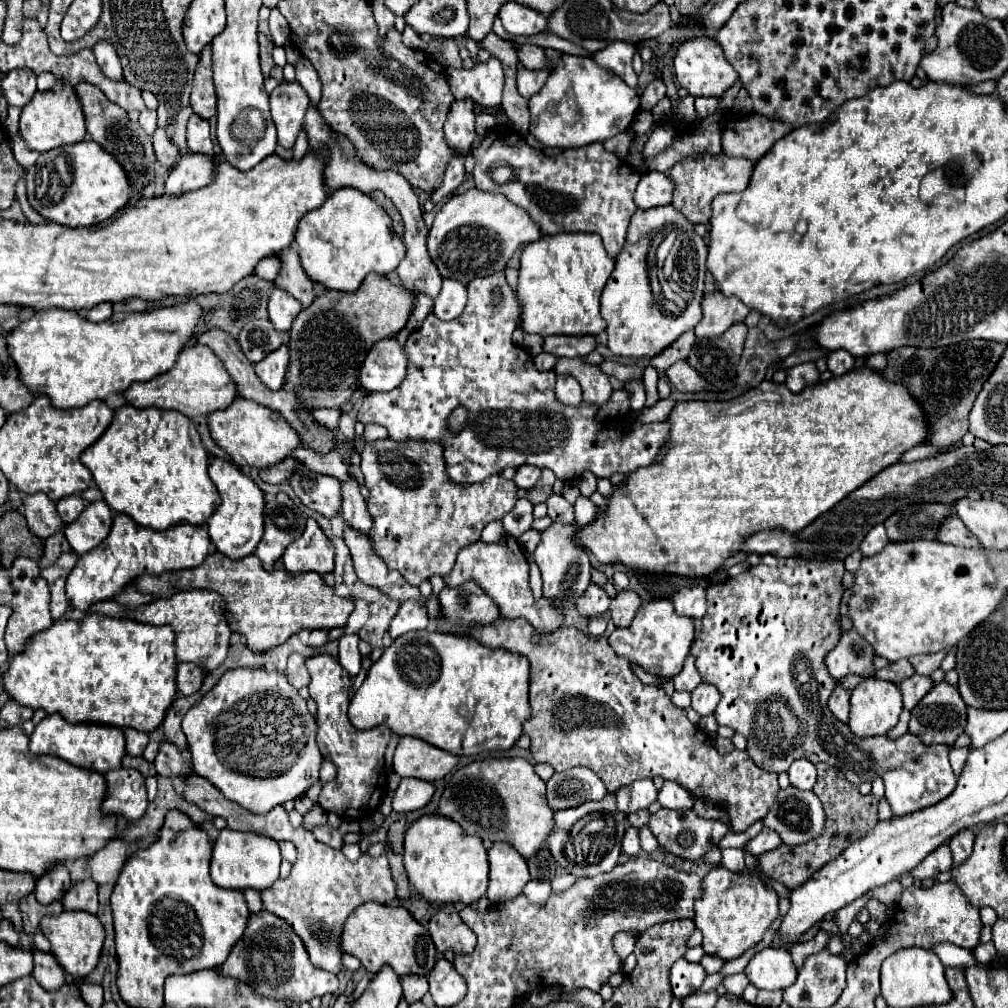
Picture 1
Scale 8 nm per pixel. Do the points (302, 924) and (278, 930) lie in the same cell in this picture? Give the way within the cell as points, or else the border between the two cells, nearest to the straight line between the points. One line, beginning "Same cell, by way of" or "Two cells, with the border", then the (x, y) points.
Two cells, with the border (263, 910), (281, 917), (292, 927), (296, 935), (302, 940), (314, 967), (337, 975)

